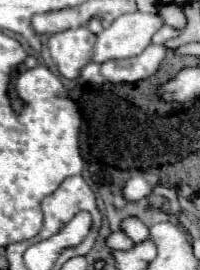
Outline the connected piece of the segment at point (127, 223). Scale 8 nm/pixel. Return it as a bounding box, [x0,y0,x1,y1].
[121,216,149,242]

